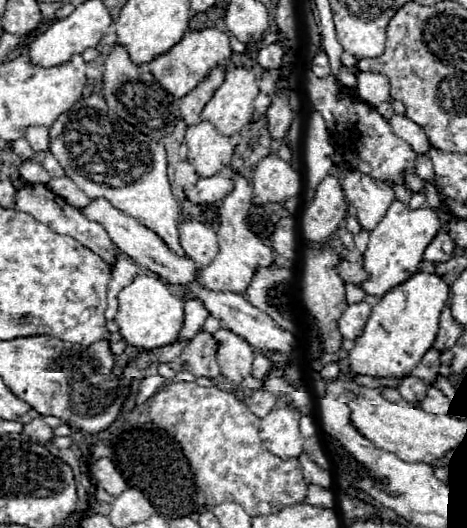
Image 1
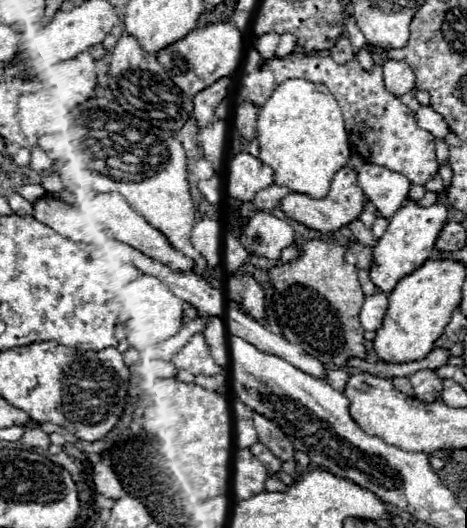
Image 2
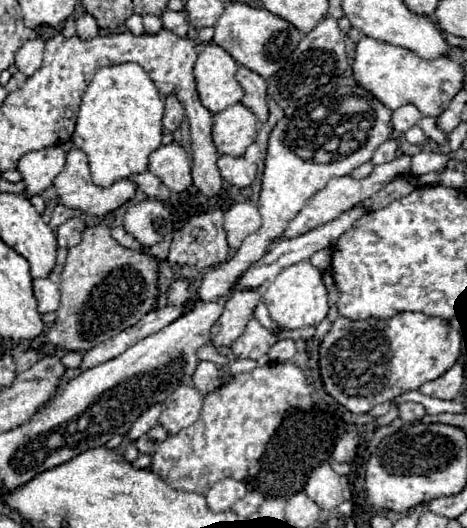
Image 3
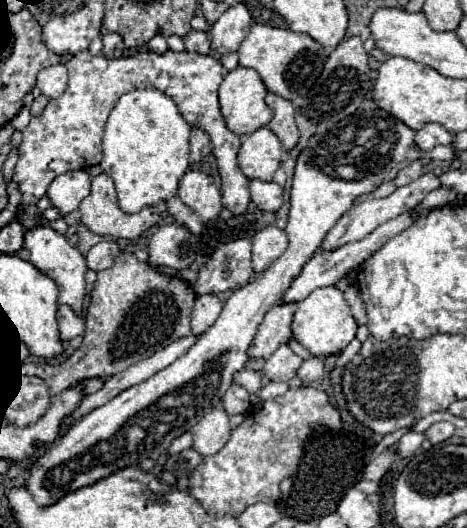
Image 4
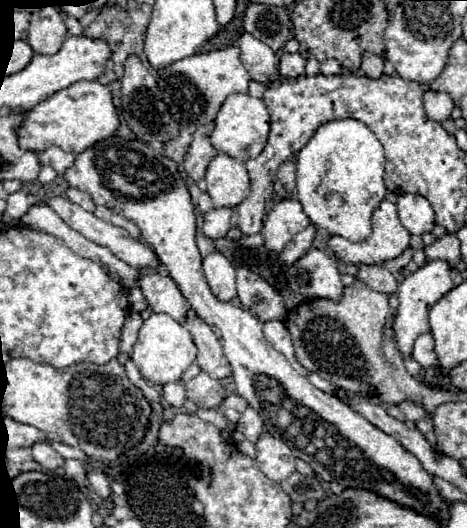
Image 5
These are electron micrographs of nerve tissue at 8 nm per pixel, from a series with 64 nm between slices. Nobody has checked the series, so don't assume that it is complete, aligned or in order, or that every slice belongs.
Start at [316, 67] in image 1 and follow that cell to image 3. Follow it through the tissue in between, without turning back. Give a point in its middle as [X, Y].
[86, 28]

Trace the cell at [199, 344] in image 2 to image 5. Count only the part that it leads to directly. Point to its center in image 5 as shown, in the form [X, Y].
[206, 393]

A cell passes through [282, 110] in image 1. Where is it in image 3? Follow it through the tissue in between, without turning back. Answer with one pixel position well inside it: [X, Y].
[173, 114]

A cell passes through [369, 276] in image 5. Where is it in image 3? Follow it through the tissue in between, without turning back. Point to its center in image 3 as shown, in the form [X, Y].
[69, 235]

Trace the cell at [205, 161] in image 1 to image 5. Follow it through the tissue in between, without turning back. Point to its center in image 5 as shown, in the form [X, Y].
[228, 185]

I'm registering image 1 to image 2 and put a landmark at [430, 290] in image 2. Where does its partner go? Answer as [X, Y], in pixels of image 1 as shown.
[416, 298]

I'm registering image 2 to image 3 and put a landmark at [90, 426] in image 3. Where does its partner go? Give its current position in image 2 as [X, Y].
[327, 442]

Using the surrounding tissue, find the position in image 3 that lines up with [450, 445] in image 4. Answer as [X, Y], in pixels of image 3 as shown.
[419, 425]

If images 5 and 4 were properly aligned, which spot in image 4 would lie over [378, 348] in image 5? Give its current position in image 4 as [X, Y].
[107, 321]

